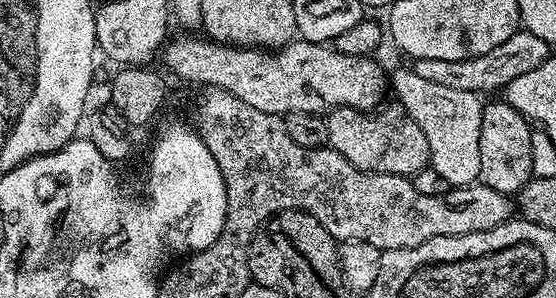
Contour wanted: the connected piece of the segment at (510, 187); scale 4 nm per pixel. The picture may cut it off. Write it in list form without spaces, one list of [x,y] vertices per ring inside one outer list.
[[[507,102],[484,104],[482,114],[482,138],[478,142],[479,183],[490,186],[502,194],[518,194],[533,179],[532,172],[532,131],[533,125]]]

